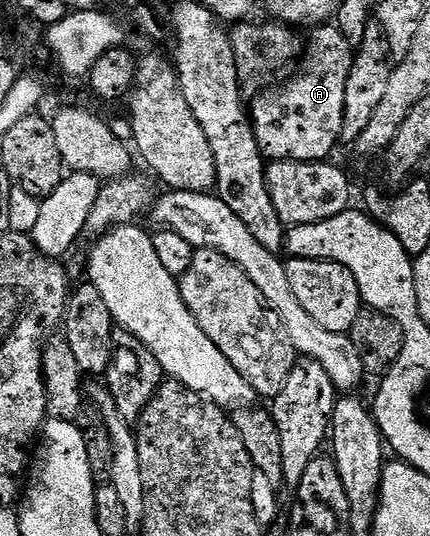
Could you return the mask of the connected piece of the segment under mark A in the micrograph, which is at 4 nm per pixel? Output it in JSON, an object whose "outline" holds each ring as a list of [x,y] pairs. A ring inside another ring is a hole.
{"outline":[[[328,22],[312,32],[315,33],[311,40],[309,36],[306,41],[305,55],[301,60],[304,72],[292,80],[284,79],[278,86],[260,91],[252,99],[256,100],[249,104],[257,146],[271,162],[323,162],[341,144],[345,118],[345,82],[349,82],[349,70],[353,70],[355,48],[334,23]]]}

